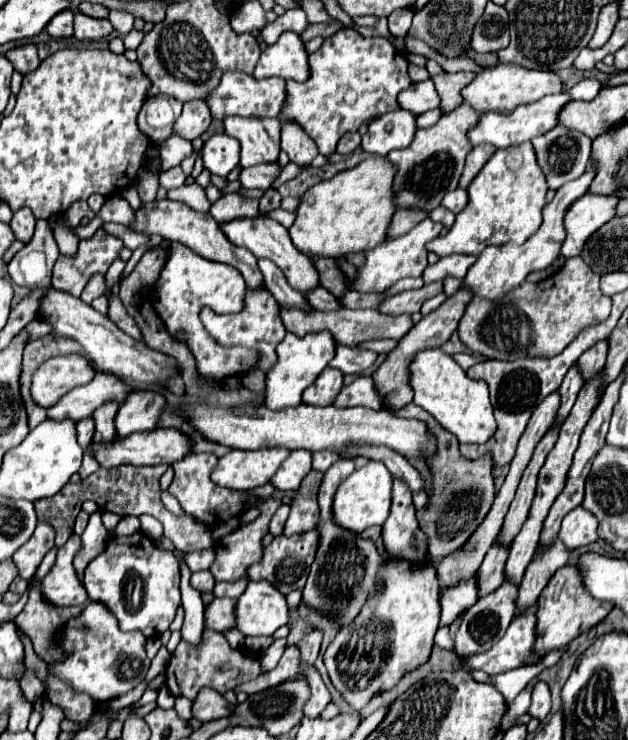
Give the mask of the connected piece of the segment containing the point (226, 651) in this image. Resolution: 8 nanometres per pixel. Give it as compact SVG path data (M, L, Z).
M204 630L204 640L200 648L180 642L164 672L166 686L170 688L170 692L174 696L186 696L190 700L196 698L198 688L214 688L216 692L224 694L238 684L258 678L260 674L262 674L260 656L252 656L244 648L232 648L220 632L212 632L212 630Z

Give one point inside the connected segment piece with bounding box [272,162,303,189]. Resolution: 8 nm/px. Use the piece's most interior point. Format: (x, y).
(291, 170)

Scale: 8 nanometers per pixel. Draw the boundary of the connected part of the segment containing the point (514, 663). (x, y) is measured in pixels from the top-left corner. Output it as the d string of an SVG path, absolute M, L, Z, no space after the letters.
M536 608L526 610L526 614L516 614L516 618L508 626L504 638L496 646L492 646L484 654L466 658L466 662L472 668L484 670L488 674L500 674L500 672L508 672L512 668L524 666L524 664L538 662L538 656L532 650L534 626L536 626L534 610Z

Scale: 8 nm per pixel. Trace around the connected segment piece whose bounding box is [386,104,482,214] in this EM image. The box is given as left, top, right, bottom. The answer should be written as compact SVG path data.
M462 104L456 110L444 114L434 126L420 128L408 148L392 150L386 160L396 166L396 176L392 182L392 200L396 208L418 208L424 212L432 212L440 206L442 198L456 190L458 178L464 168L464 158L472 146L464 138L468 126L480 118L482 112L472 110L472 106Z

